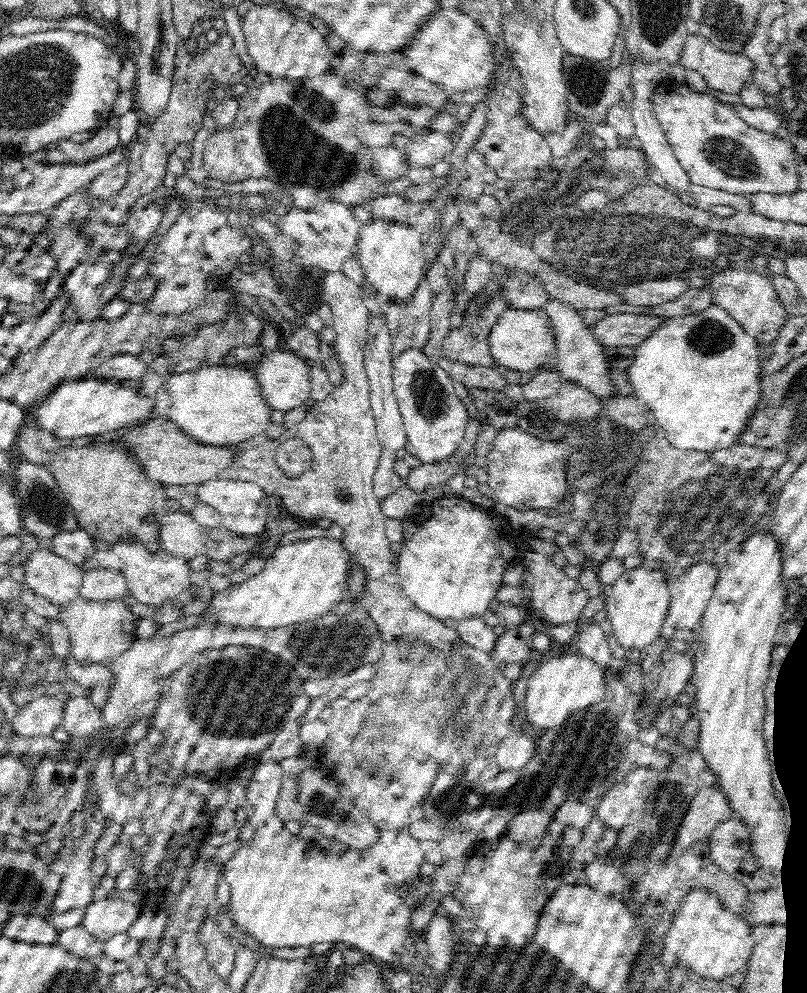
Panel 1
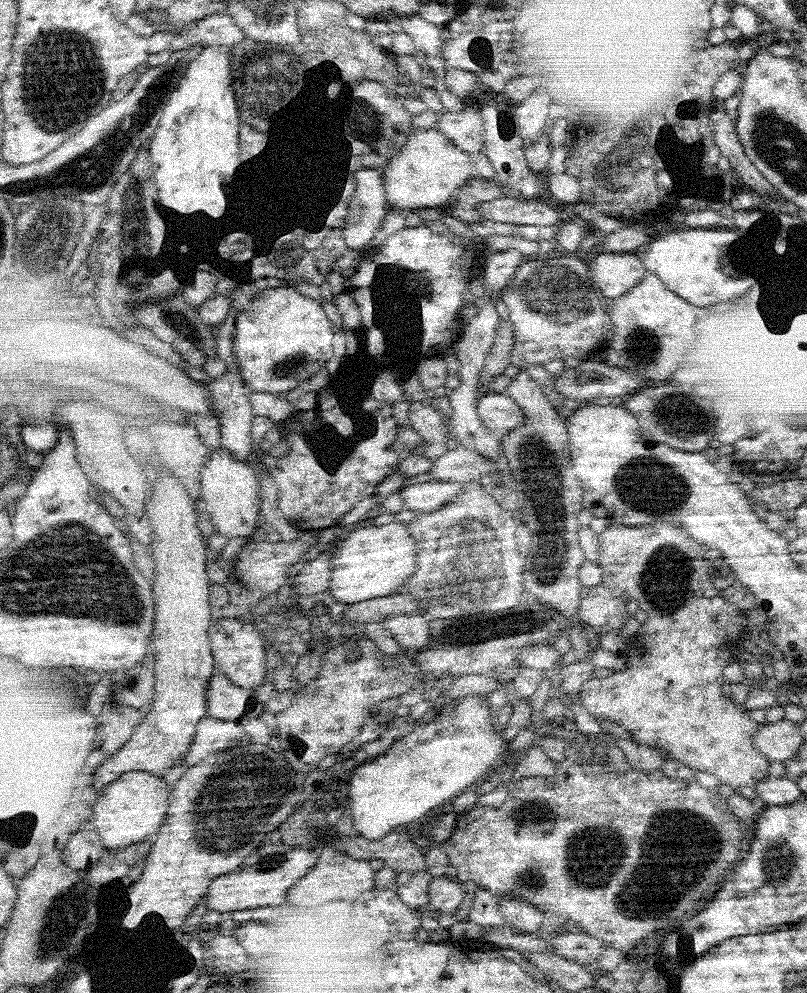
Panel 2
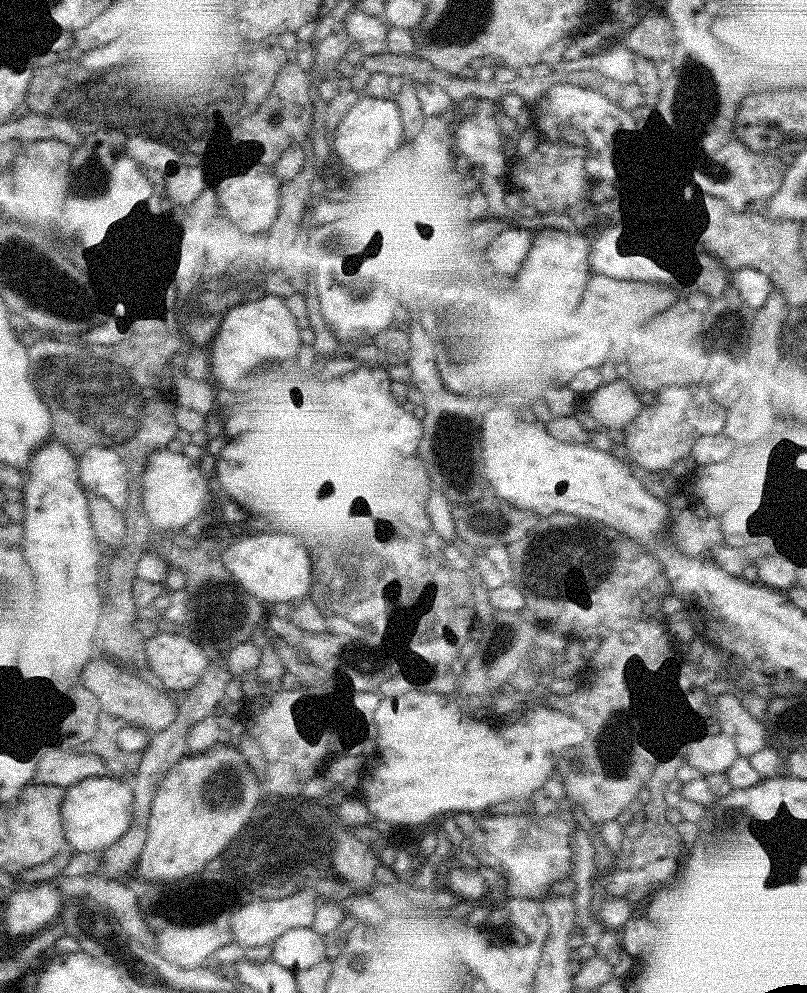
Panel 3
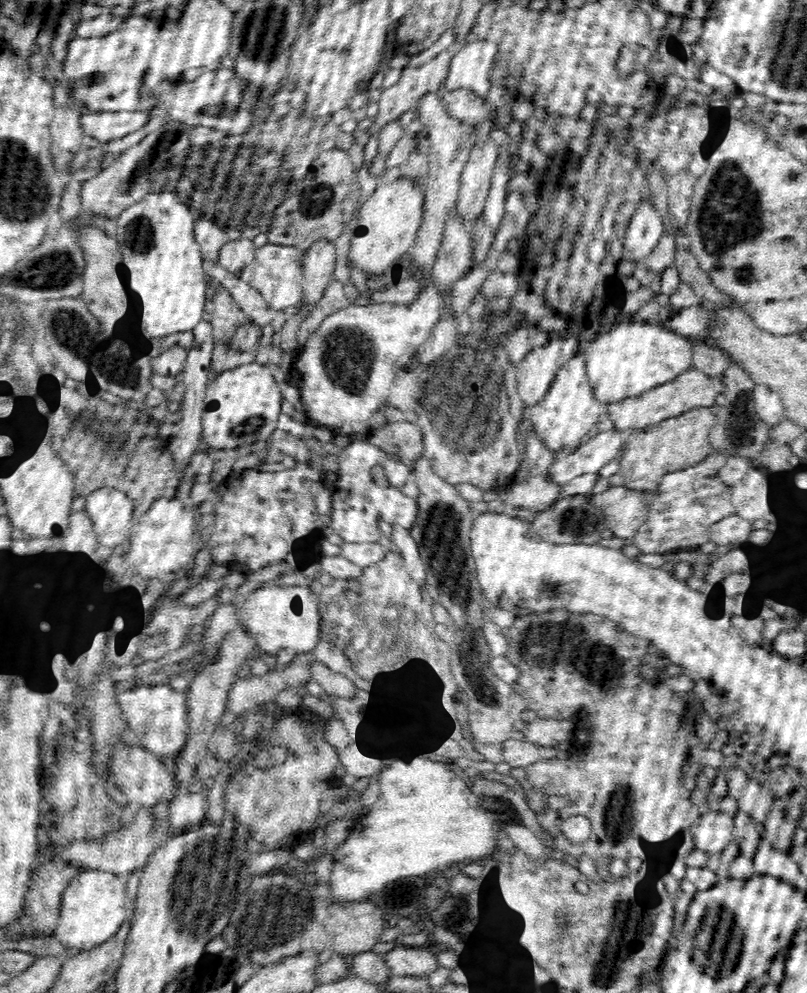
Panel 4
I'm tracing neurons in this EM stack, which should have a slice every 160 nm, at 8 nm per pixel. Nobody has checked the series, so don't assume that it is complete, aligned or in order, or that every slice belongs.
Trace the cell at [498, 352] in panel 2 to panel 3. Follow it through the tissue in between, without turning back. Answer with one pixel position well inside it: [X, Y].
[394, 346]

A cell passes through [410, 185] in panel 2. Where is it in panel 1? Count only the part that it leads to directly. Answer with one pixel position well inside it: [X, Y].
[390, 256]

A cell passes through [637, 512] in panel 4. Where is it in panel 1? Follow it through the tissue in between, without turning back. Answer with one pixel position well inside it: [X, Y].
[180, 537]

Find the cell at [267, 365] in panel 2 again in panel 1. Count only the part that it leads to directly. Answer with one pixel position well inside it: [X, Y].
[526, 473]

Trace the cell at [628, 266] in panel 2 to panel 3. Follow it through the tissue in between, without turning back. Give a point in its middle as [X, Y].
[506, 255]

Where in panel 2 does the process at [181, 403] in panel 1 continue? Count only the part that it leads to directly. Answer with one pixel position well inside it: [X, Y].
[655, 324]

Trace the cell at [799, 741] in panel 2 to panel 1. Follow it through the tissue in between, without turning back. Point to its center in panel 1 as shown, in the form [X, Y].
[105, 919]

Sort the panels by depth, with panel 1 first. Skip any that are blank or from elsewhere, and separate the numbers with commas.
1, 3, 4, 2

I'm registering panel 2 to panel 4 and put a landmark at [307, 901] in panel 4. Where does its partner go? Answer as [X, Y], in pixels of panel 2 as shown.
[351, 814]

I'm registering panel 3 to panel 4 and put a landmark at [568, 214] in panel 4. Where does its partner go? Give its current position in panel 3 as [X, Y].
[534, 137]

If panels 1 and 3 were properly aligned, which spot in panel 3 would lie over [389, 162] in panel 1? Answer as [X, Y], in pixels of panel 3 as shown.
[381, 29]

